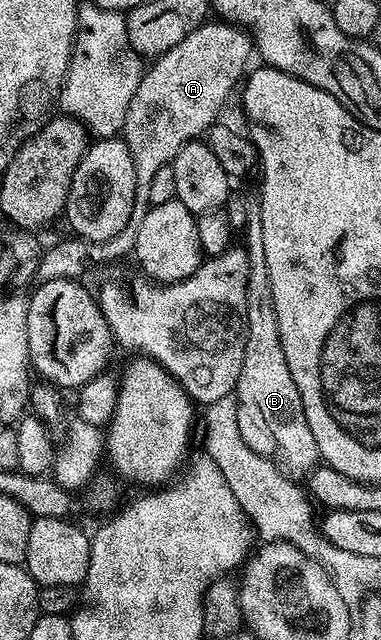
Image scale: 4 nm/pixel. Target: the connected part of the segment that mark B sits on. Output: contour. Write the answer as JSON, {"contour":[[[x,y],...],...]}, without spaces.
{"contour":[[[252,238],[252,254],[248,257],[250,276],[246,284],[246,328],[244,329],[244,355],[242,372],[238,372],[234,397],[236,399],[236,416],[238,432],[250,449],[271,458],[272,463],[284,478],[293,480],[307,479],[321,461],[318,444],[314,444],[314,432],[306,424],[306,412],[302,408],[302,396],[298,396],[298,384],[286,368],[286,354],[278,336],[278,314],[274,312],[274,292],[270,292],[270,272],[266,264],[266,252],[262,248],[262,238]]]}

